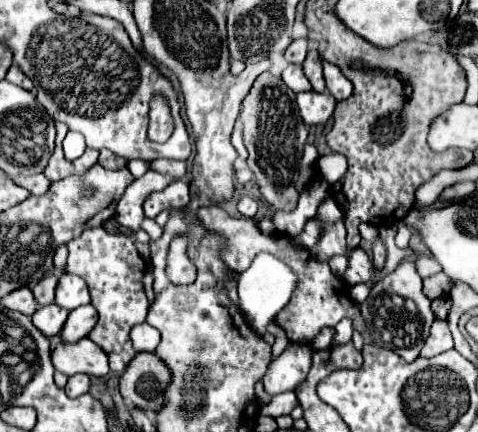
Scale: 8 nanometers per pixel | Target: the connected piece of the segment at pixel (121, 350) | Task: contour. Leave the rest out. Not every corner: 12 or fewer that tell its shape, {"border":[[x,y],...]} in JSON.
{"border":[[102,226],[68,242],[64,272],[92,292],[88,338],[122,374],[146,320],[146,262]]}

